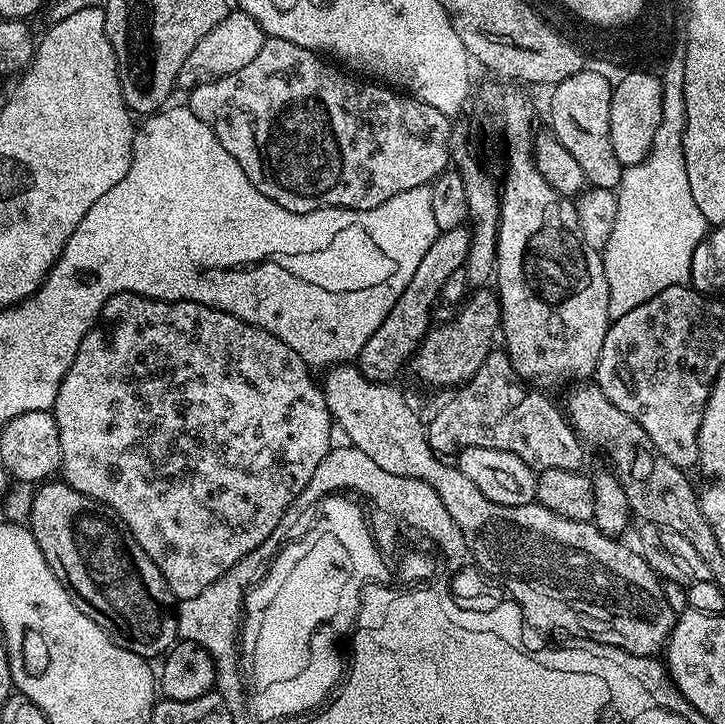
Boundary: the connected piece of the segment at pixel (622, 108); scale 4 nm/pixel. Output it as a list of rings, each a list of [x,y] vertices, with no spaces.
[[[628,70],[619,81],[615,81],[610,102],[610,146],[614,146],[614,154],[618,154],[618,162],[625,166],[642,162],[650,154],[654,146],[654,134],[658,130],[658,122],[662,122],[662,82],[657,73],[650,70]]]

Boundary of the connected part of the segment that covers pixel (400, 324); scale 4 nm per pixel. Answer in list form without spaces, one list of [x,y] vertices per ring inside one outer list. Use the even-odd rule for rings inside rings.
[[[467,227],[446,230],[440,232],[436,241],[430,246],[430,250],[426,250],[422,262],[418,262],[418,270],[414,270],[414,278],[410,278],[410,286],[402,290],[402,298],[394,302],[382,326],[378,326],[378,330],[370,334],[366,346],[362,346],[358,357],[358,367],[360,373],[368,380],[395,381],[400,367],[403,364],[405,367],[411,361],[421,340],[433,327],[432,307],[440,300],[442,282],[446,282],[446,278],[450,278],[454,270],[464,267],[464,263],[468,260],[471,237],[471,231]]]

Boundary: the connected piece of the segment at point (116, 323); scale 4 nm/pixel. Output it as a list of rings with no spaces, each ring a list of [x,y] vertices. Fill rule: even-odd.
[[[119,292],[102,306],[99,320],[86,338],[82,338],[82,346],[78,346],[78,354],[70,370],[66,370],[62,386],[58,386],[58,398],[50,409],[58,426],[58,442],[62,446],[59,475],[63,483],[78,490],[78,494],[86,494],[114,510],[138,546],[142,546],[158,566],[177,601],[194,598],[194,594],[202,594],[206,586],[218,582],[230,566],[246,558],[246,554],[262,546],[262,542],[274,534],[278,522],[282,522],[282,514],[286,514],[298,494],[306,490],[310,478],[314,478],[314,470],[318,470],[318,462],[322,462],[333,447],[334,421],[328,413],[324,391],[317,381],[316,384],[312,381],[311,375],[308,364],[302,362],[286,342],[217,308],[189,300],[151,300],[149,296]]]

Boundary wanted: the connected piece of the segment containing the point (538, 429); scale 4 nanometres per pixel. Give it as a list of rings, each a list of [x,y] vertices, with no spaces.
[[[493,351],[492,355],[486,358],[486,362],[482,362],[482,366],[478,370],[478,374],[474,374],[472,379],[466,384],[461,384],[451,393],[452,396],[436,413],[432,416],[432,421],[429,419],[426,424],[426,431],[428,434],[428,444],[434,451],[436,451],[441,457],[448,458],[451,454],[459,454],[463,448],[489,448],[490,450],[506,450],[510,454],[514,454],[518,458],[522,458],[522,462],[526,462],[526,466],[530,466],[533,472],[539,474],[542,470],[570,470],[571,472],[577,471],[581,467],[580,463],[584,460],[584,448],[580,436],[575,428],[569,423],[567,415],[563,411],[560,412],[543,396],[541,389],[536,386],[529,387],[525,381],[521,380],[517,376],[514,366],[508,361],[507,355],[503,351]]]

